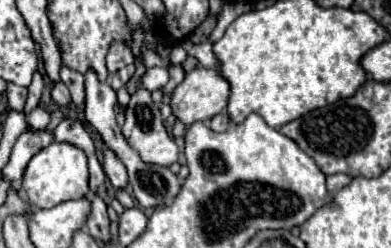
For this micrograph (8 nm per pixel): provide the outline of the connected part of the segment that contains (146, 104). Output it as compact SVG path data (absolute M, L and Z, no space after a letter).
M138 80L138 88L130 98L130 104L126 108L126 122L122 126L122 134L126 138L126 142L140 154L140 158L148 164L158 164L158 166L170 166L178 160L178 146L172 142L172 138L166 132L166 126L162 122L160 110L156 108L156 104L150 98L150 90L146 90L142 86L142 82Z

